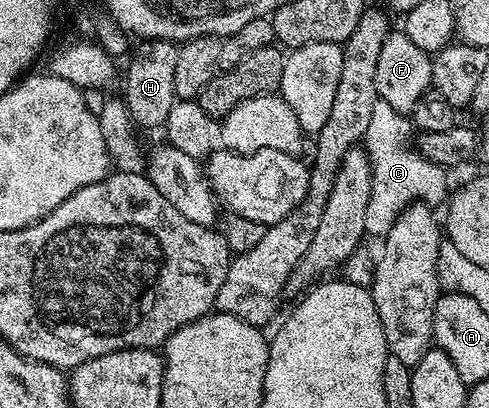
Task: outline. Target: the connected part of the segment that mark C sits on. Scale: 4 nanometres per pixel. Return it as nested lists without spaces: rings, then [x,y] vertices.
[[[379,98],[376,100],[373,116],[362,141],[371,162],[371,190],[364,227],[369,237],[387,236],[390,227],[412,203],[420,201],[429,206],[437,206],[436,204],[442,204],[447,199],[450,190],[447,169],[430,162],[417,149],[411,147],[409,142],[413,134],[414,126],[405,113],[395,110],[390,102]]]

